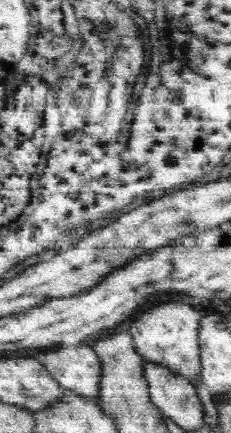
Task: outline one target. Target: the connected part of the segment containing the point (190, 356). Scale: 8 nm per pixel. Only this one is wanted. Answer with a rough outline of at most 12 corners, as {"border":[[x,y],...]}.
{"border":[[167,300],[128,332],[143,362],[201,378],[205,310]]}

